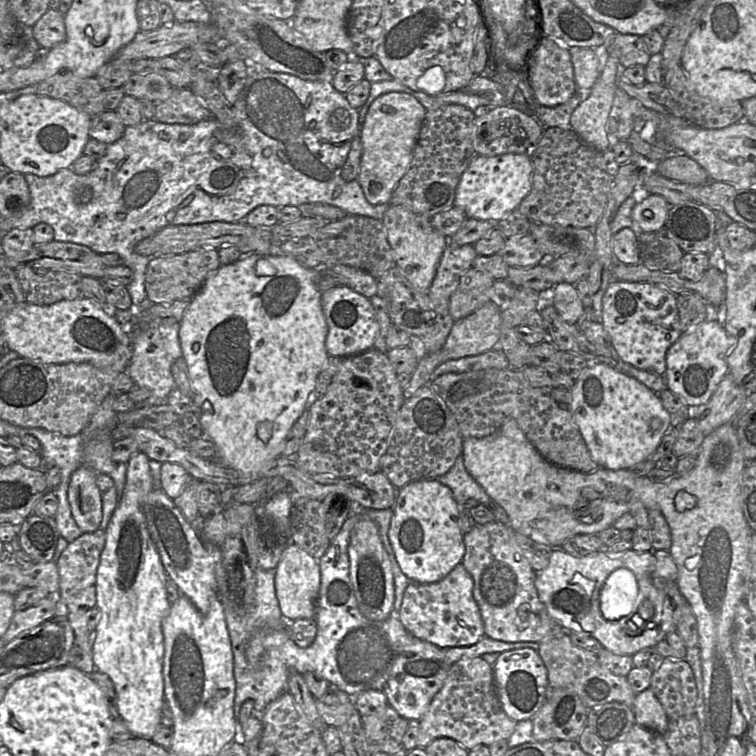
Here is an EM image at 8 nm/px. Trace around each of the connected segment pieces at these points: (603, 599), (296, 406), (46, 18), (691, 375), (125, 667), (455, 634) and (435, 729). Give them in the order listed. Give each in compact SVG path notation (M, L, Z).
M619 568L606 579L600 592L600 610L610 621L618 620L632 612L638 595L638 583L632 571Z
M242 254L237 261L221 265L206 278L201 288L190 299L180 322L179 341L193 390L192 411L197 414L203 433L209 436L218 447L224 464L246 478L252 480L261 478L262 468L281 456L292 426L307 407L310 394L316 387L318 375L327 368L329 354L325 342L328 325L322 309L322 292L318 289L320 271L306 268L293 257L284 254Z
M48 8L32 29L40 47L51 49L66 39L64 15L58 9Z
M709 307L708 319L693 329L682 333L666 354L667 388L681 397L689 407L697 407L709 401L723 377L729 372L727 357L736 344L718 321L719 308Z
M139 451L127 462L125 487L105 529L105 545L96 573L96 607L101 618L92 636L94 666L112 681L120 718L133 737L148 740L160 725L165 701L162 620L171 606L165 589L165 569L141 509L142 497L153 488L149 458Z
M462 562L437 582L422 584L410 581L399 612L402 625L411 635L440 648L476 644L485 637L485 631L479 606L473 597L473 588L473 578Z
M481 656L461 659L451 665L443 686L419 722L418 747L425 748L436 738L448 737L466 750L478 745L489 747L500 740L508 740L517 725L502 709L494 682L493 666Z

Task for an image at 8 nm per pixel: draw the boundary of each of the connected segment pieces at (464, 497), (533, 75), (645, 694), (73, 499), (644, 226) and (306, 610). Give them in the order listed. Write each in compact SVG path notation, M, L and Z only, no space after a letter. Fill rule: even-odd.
M462 454L456 459L454 465L446 474L436 479L451 489L459 506L459 514L466 513L467 515L471 515L470 510L464 509L463 506L468 499L475 499L491 510L496 522L509 525L507 512L469 474L465 468Z
M545 35L532 57L528 79L539 105L554 107L568 101L577 91L570 47L557 37Z
M650 688L637 694L633 703L636 724L653 732L664 734L669 718Z
M81 464L69 480L67 495L71 514L84 533L99 529L102 520L102 501L96 475L88 465Z
M649 194L636 203L632 210L633 229L636 233L655 232L665 226L670 205L659 194Z
M289 542L276 567L275 590L279 607L286 621L315 618L321 585L319 560L298 545Z

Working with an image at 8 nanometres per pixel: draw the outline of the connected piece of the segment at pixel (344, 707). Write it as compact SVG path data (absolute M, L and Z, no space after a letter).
M327 691L321 698L315 699L317 710L326 725L343 725L356 708L352 699L354 697L342 692Z

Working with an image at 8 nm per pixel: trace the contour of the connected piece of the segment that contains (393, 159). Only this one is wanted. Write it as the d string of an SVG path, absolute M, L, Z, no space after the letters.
M388 92L376 98L360 126L362 156L357 180L373 206L389 204L393 191L411 165L426 108L406 92Z

